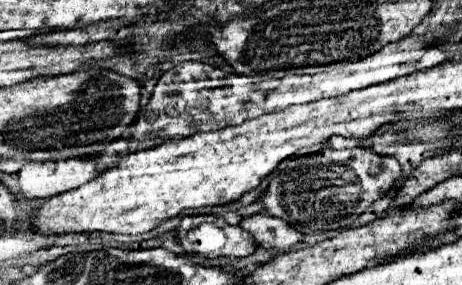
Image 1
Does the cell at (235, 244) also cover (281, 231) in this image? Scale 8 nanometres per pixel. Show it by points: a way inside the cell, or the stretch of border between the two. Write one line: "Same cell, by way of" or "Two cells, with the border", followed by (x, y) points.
Two cells, with the border (239, 225), (244, 230), (246, 230), (246, 232), (249, 232), (254, 237), (257, 247)

